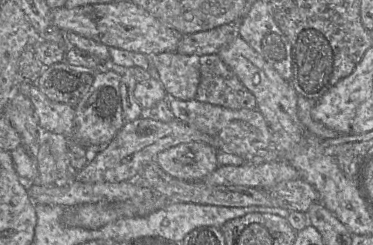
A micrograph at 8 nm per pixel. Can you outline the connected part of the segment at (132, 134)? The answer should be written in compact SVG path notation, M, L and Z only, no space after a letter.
M140 117L132 122L126 122L107 145L91 153L89 163L76 173L76 181L82 183L134 181L147 164L155 162L160 152L188 142L203 142L219 149L218 139L200 132L178 119L161 122L150 117Z

